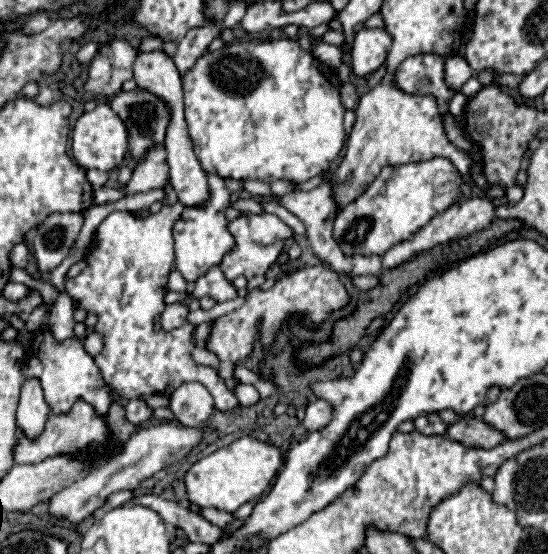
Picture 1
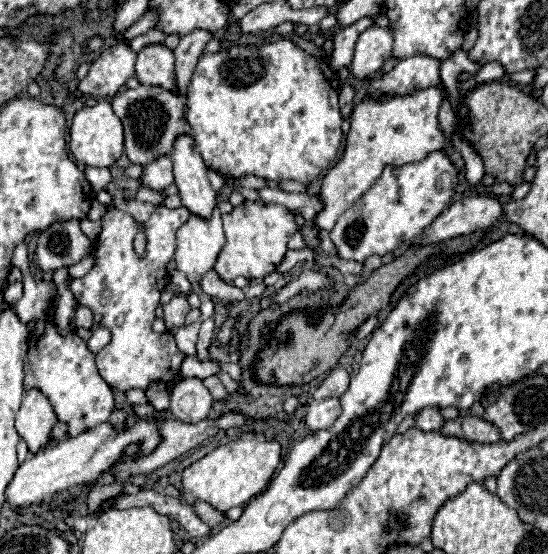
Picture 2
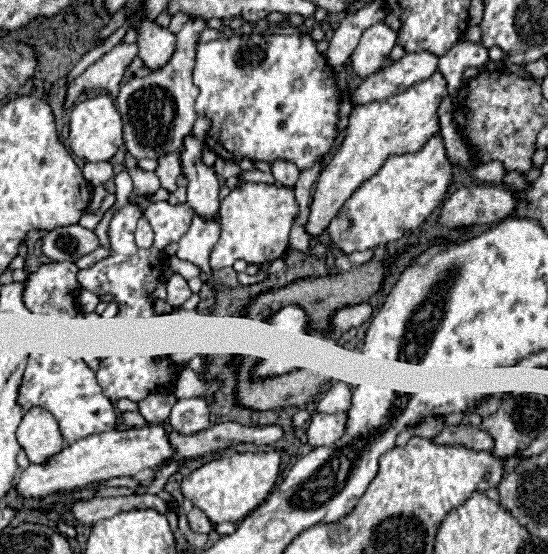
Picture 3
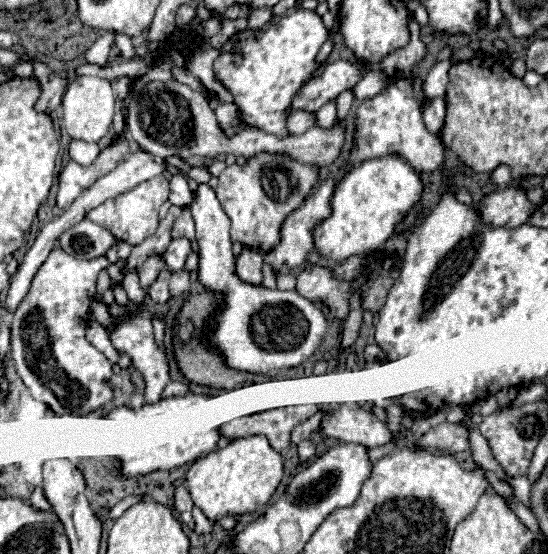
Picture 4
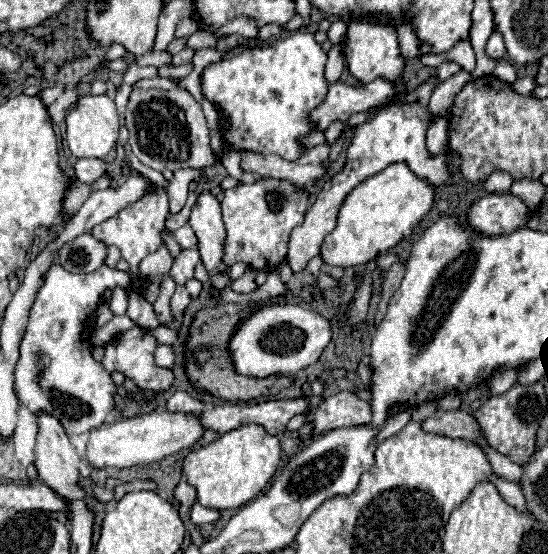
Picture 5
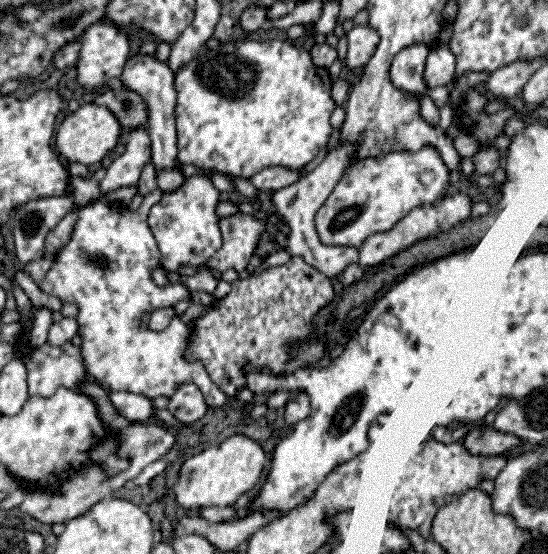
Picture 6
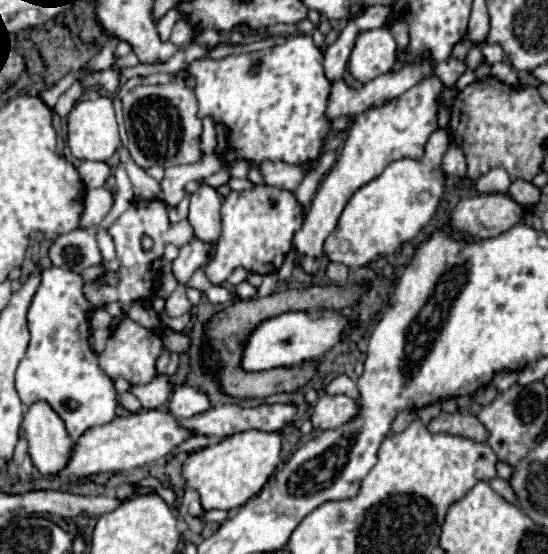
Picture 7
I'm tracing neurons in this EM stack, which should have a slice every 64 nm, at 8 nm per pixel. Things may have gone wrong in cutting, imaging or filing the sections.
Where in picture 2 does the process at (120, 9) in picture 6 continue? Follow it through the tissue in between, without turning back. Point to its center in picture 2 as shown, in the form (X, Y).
(184, 5)

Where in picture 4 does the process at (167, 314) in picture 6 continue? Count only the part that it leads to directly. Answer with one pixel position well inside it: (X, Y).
(181, 281)

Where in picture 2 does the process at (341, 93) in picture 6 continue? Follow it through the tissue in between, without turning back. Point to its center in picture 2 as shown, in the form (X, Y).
(347, 93)

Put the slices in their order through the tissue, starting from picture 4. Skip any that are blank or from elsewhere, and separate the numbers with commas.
4, 5, 7, 3, 2, 1, 6

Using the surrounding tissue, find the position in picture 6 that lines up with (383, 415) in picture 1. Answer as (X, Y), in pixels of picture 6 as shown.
(361, 405)

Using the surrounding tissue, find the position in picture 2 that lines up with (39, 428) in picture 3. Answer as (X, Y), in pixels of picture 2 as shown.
(40, 419)

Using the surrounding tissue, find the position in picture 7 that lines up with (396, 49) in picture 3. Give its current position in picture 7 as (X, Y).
(396, 54)

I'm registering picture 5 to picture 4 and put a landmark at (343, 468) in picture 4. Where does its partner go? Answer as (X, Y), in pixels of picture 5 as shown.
(341, 453)

